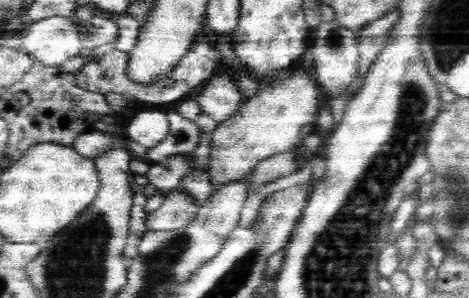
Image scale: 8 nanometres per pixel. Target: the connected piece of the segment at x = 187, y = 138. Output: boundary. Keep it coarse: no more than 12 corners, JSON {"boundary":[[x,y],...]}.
{"boundary":[[168,111],[168,135],[148,149],[149,164],[192,154],[201,142],[195,122]]}

